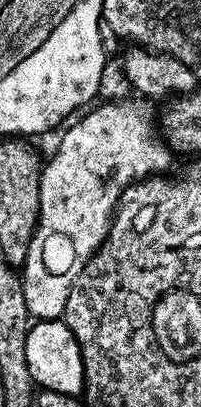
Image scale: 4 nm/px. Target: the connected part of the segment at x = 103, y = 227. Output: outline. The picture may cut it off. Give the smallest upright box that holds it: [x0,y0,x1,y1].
[20,98,172,320]

